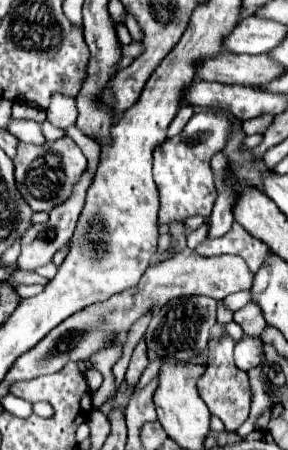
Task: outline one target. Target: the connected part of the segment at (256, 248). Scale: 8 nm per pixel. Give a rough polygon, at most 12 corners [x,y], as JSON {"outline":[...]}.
{"outline":[[238,222],[222,238],[206,238],[200,256],[238,254],[258,270],[268,248]]}

